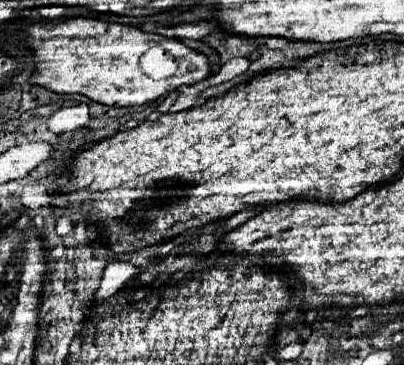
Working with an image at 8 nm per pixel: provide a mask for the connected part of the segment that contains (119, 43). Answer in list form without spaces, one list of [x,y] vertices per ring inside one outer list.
[[[73,17],[63,23],[41,23],[25,29],[25,45],[35,55],[35,75],[31,83],[43,85],[55,93],[81,93],[91,101],[103,105],[145,105],[163,97],[167,91],[177,91],[183,85],[195,85],[211,75],[211,63],[207,55],[189,49],[179,39],[165,39],[153,33],[145,33],[131,25],[109,23],[93,17]]]

